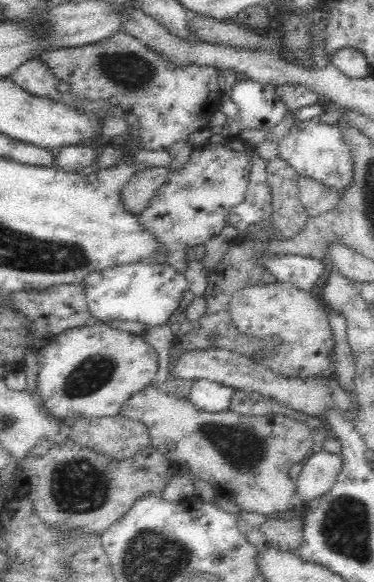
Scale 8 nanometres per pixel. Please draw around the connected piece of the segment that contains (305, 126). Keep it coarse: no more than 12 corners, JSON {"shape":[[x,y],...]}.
{"shape":[[296,121],[277,158],[343,193],[353,180],[337,124]]}

